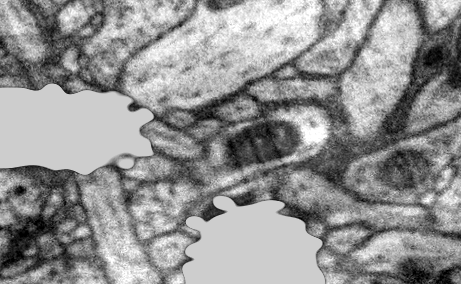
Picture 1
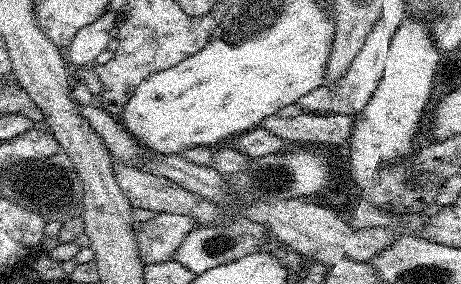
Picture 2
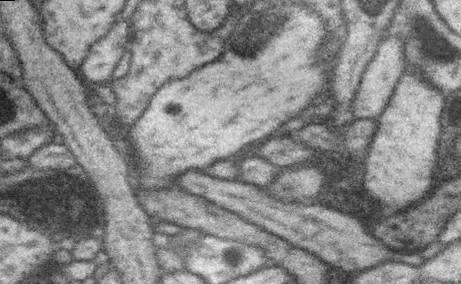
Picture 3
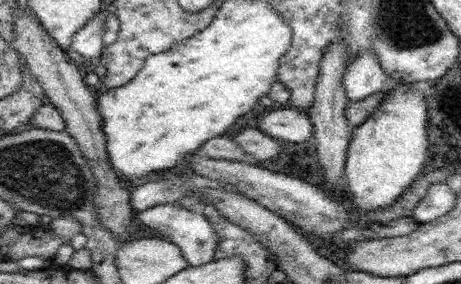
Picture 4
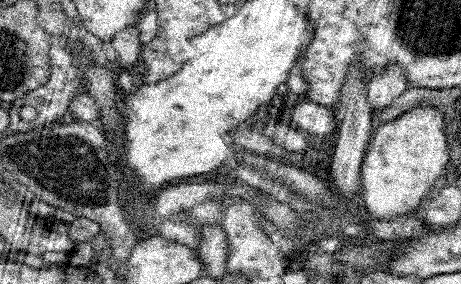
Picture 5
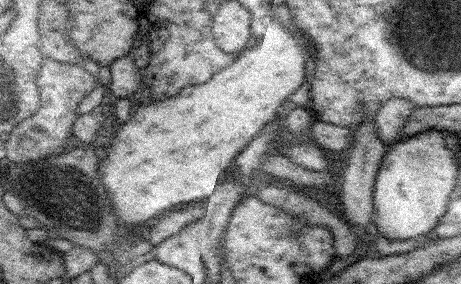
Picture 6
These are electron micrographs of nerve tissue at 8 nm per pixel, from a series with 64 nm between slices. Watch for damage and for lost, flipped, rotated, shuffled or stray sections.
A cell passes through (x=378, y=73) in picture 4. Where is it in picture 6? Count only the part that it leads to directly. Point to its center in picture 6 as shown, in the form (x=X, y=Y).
(x=391, y=120)

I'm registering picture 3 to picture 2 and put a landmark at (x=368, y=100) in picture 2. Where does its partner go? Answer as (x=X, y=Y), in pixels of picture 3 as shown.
(x=383, y=106)

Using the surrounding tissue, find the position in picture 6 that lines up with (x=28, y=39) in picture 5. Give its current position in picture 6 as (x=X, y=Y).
(x=25, y=67)

